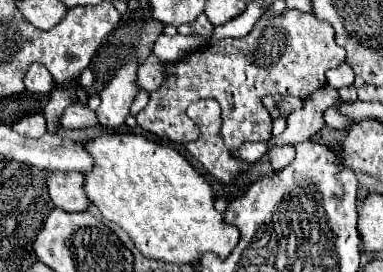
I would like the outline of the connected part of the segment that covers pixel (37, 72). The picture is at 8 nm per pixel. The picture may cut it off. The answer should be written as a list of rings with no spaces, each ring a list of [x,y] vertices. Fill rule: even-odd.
[[[31,63],[25,69],[25,77],[23,77],[25,89],[31,93],[49,93],[53,87],[53,77],[47,71],[45,65],[41,63]]]

